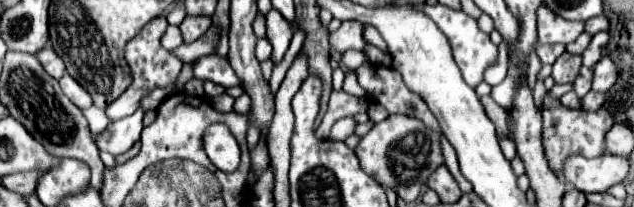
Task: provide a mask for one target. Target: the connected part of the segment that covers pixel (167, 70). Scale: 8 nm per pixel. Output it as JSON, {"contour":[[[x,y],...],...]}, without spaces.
{"contour":[[[155,17],[153,21],[149,21],[147,27],[143,27],[143,29],[125,45],[125,61],[127,61],[127,63],[137,63],[137,79],[133,79],[131,85],[127,87],[127,91],[125,91],[117,101],[113,101],[113,103],[105,109],[105,113],[107,113],[107,117],[109,117],[111,121],[123,119],[123,117],[135,113],[135,111],[139,109],[139,105],[141,105],[141,99],[147,97],[149,91],[153,91],[153,89],[157,89],[157,87],[167,87],[167,85],[175,83],[175,79],[177,79],[177,75],[179,75],[183,63],[181,63],[181,59],[175,57],[171,51],[163,49],[161,37],[163,37],[165,29],[167,29],[167,19],[165,19],[165,17]]]}

